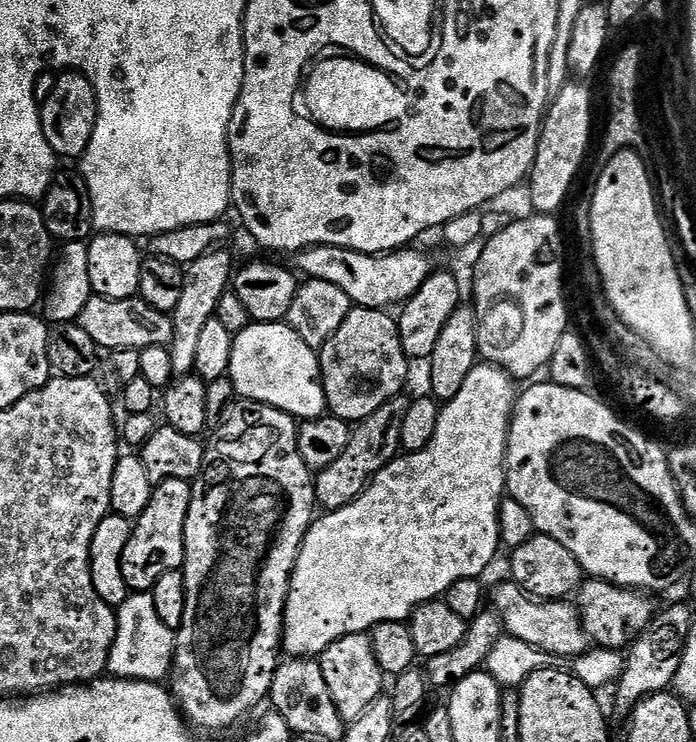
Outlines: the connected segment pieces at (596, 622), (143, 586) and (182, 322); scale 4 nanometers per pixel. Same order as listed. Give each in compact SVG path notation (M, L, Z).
M585 579L574 596L580 621L593 645L624 650L644 631L654 615L653 597L635 588L619 588L605 580Z
M170 478L166 482L155 485L152 489L152 497L146 506L146 510L142 510L142 514L137 516L130 534L129 541L126 542L126 550L122 550L122 578L126 578L126 586L132 592L151 592L154 582L158 582L158 578L162 578L162 574L170 574L171 572L179 572L184 566L184 535L186 534L186 518L190 510L190 498L192 497L192 485L189 481L179 480L178 478Z
M216 249L185 267L181 301L170 314L174 334L168 349L175 377L191 375L195 371L194 359L200 331L203 331L207 322L215 317L218 299L228 290L234 274L232 258L227 252L223 249Z

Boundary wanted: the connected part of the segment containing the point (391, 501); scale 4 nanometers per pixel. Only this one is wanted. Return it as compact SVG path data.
M487 362L477 363L474 370L466 377L466 383L462 390L454 394L440 409L438 427L434 429L434 438L422 450L397 455L391 460L374 479L368 483L366 490L354 502L342 506L333 512L324 512L320 517L313 519L308 527L308 533L304 535L304 541L300 547L300 553L296 559L296 565L292 571L292 577L288 583L288 597L284 603L284 635L282 648L289 657L306 656L319 657L338 638L358 634L359 632L371 633L382 622L394 622L395 620L407 621L412 611L420 604L431 600L438 600L444 593L454 586L454 582L462 582L462 578L480 578L483 572L492 564L496 551L501 551L500 531L498 530L498 510L500 502L506 495L506 481L504 478L504 455L508 452L508 427L512 421L512 411L516 408L518 388L513 377L495 364Z

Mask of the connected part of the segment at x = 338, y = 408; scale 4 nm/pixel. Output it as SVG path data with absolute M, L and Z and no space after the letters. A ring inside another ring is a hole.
M353 306L346 322L320 347L318 355L324 403L338 418L349 422L370 418L374 410L382 410L386 402L405 391L410 361L402 350L400 325L391 311Z

